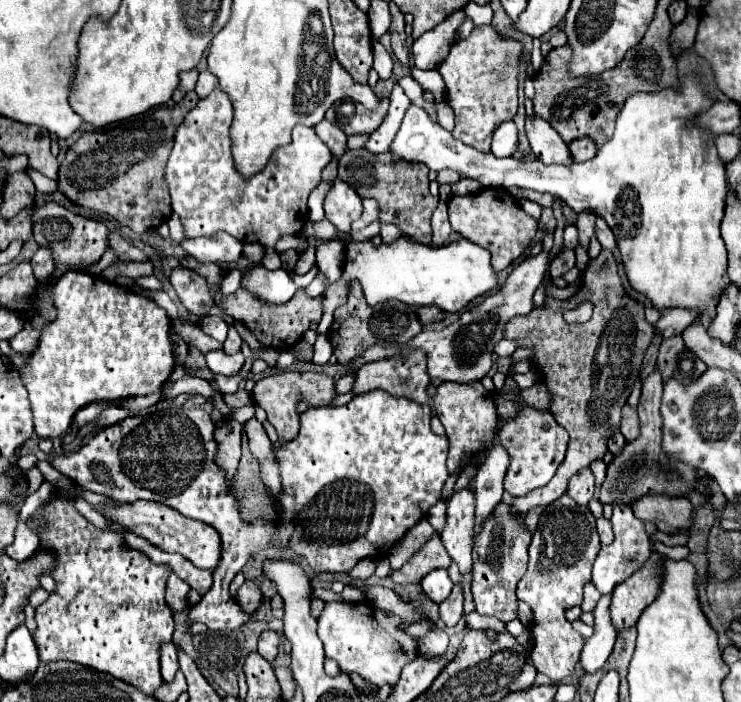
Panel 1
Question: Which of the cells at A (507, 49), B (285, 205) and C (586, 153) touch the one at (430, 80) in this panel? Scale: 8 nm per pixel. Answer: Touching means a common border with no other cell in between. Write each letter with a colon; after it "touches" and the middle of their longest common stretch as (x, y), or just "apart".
A: touches (444, 83)
B: apart
C: apart

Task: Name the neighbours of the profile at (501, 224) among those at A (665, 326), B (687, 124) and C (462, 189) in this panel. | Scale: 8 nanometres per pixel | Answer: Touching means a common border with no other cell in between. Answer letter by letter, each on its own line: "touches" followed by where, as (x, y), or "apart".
A: apart
B: touches (496, 189)
C: touches (468, 195)

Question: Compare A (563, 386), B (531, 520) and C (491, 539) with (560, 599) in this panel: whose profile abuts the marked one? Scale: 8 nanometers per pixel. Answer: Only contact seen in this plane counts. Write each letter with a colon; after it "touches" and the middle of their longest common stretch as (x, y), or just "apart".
A: touches (555, 499)
B: touches (538, 520)
C: touches (526, 568)

